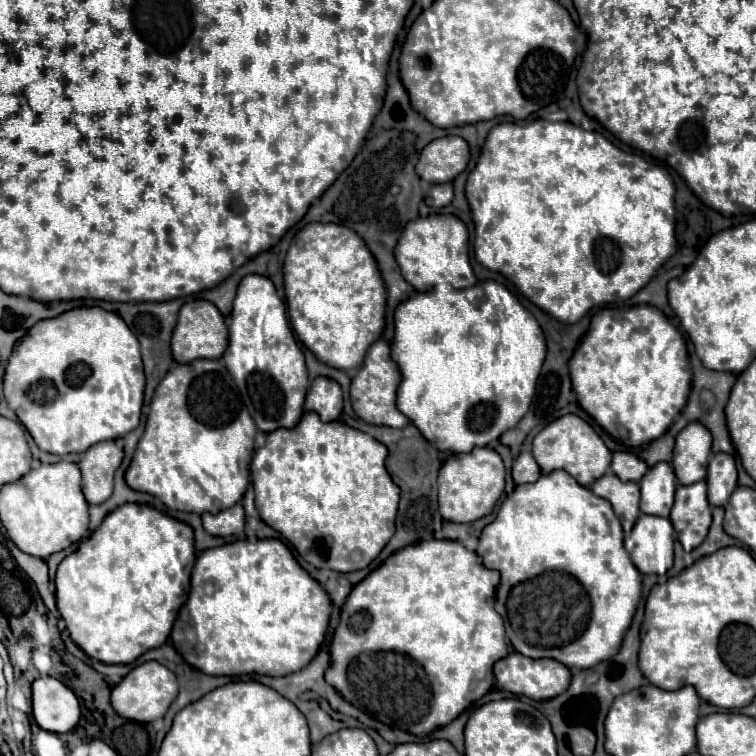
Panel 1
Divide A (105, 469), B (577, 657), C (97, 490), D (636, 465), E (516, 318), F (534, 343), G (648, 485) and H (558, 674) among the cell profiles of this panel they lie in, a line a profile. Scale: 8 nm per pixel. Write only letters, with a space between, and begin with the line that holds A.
A C
B
D
E F
G
H

